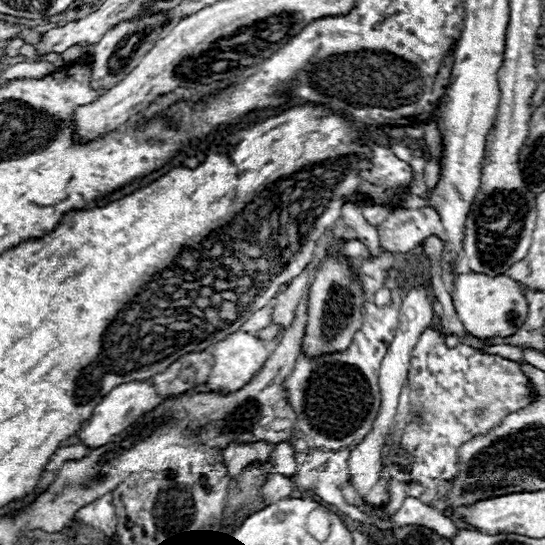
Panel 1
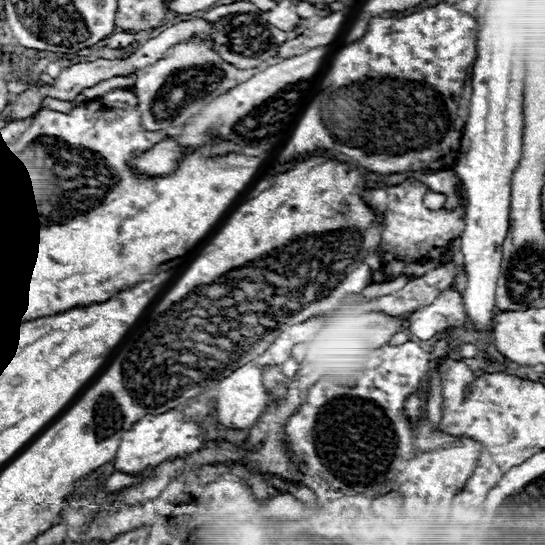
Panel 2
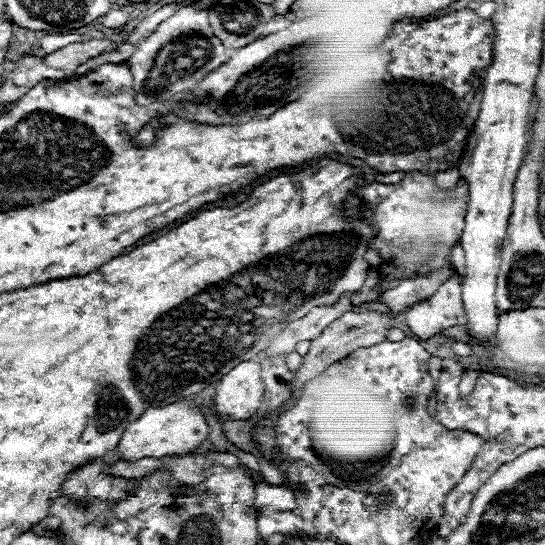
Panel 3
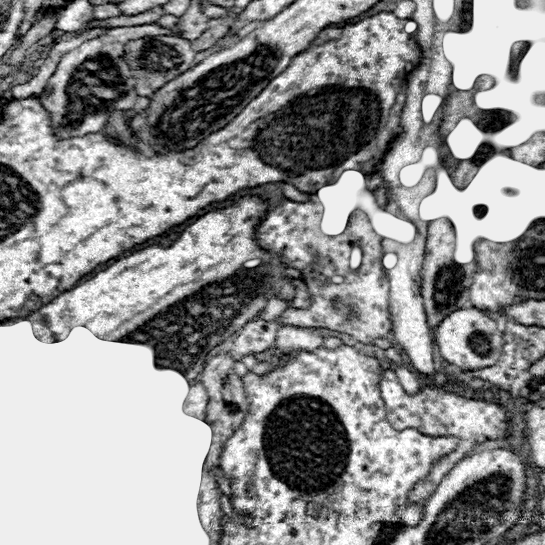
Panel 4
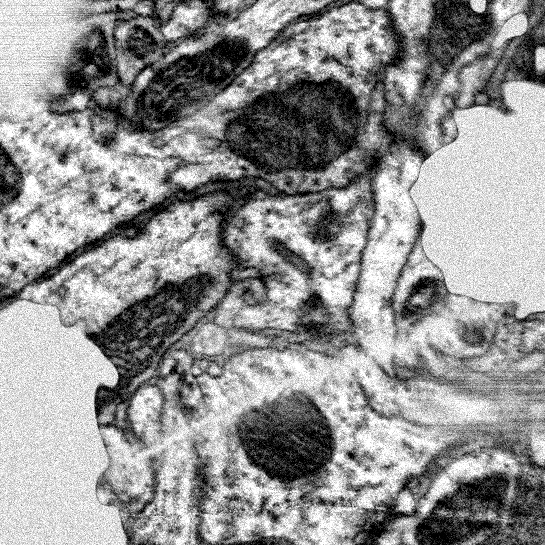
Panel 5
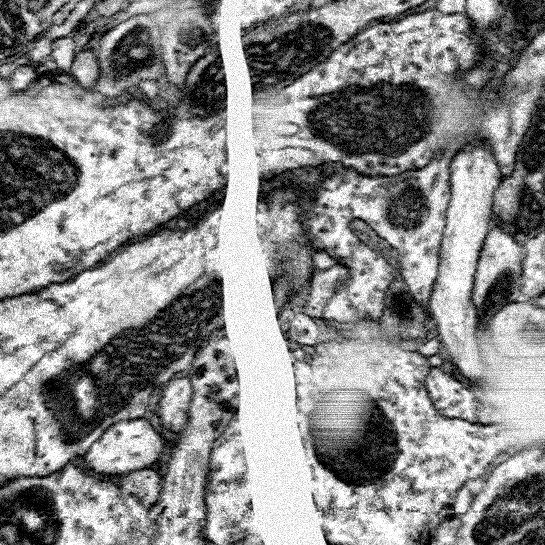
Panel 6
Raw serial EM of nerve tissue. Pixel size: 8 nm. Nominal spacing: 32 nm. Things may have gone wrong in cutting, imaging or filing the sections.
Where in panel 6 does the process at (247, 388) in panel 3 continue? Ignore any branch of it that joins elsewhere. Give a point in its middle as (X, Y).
(173, 405)

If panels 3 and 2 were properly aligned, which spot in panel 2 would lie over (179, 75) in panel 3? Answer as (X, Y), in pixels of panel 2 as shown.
(191, 99)

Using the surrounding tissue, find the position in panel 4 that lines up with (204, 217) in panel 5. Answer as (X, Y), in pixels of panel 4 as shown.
(234, 226)

